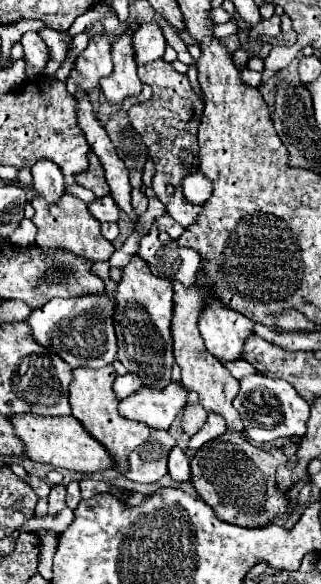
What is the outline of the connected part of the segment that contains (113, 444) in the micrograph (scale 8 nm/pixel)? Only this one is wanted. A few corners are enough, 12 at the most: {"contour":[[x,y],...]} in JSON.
{"contour":[[113,365],[77,367],[73,415],[127,471],[149,439],[145,423],[123,419]]}

